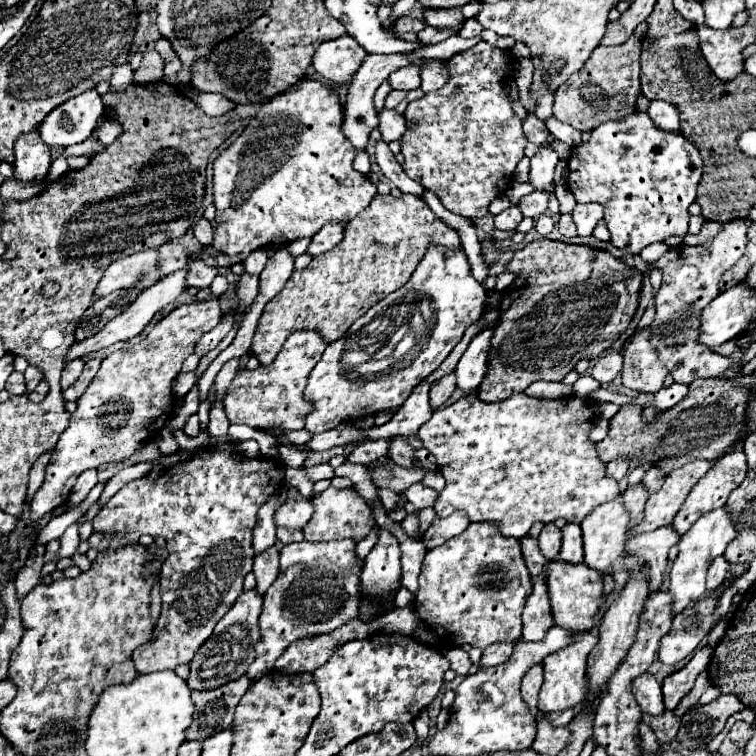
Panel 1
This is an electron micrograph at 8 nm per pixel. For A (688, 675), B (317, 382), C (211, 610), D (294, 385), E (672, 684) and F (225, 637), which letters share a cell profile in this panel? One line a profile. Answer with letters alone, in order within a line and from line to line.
A E
B
C
D
F

